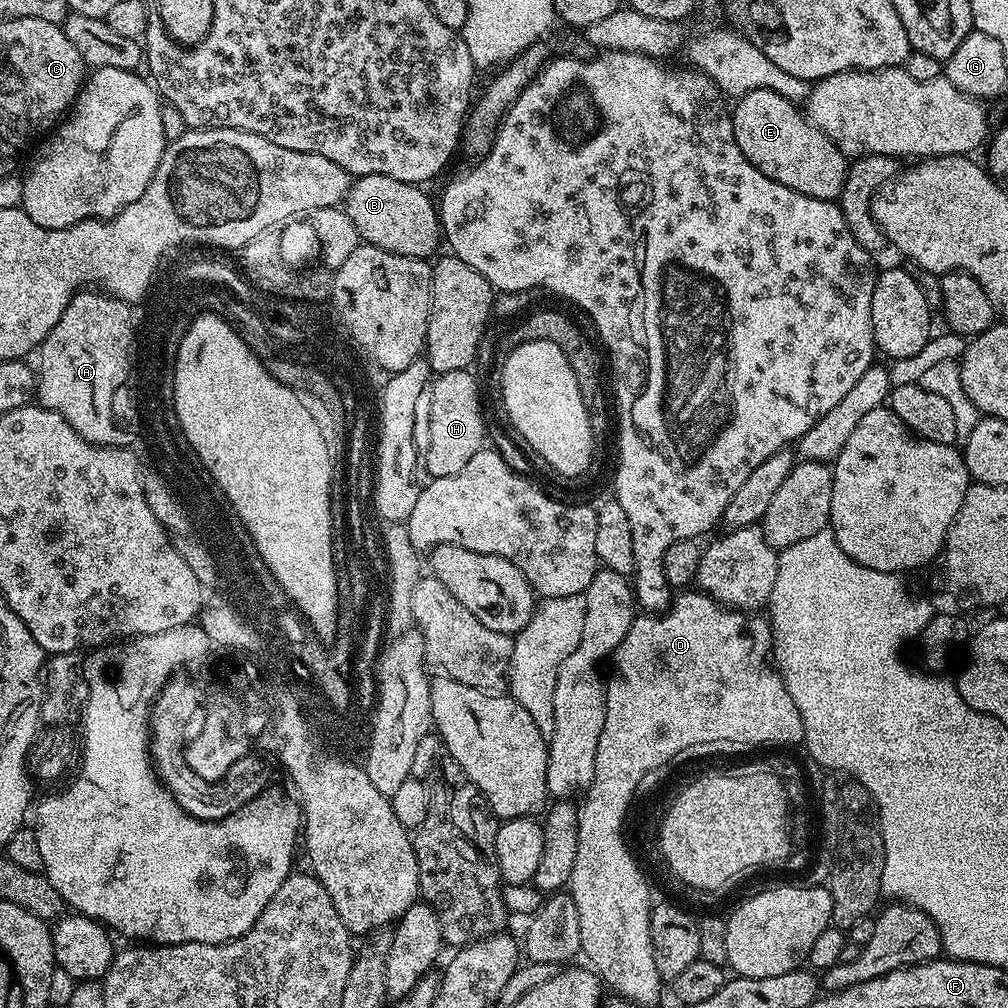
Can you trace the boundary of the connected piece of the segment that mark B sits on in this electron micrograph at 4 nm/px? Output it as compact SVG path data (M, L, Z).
M382 174L357 176L342 207L363 243L422 260L431 257L431 252L442 244L437 205L424 191L421 185L398 182L398 178L386 178Z

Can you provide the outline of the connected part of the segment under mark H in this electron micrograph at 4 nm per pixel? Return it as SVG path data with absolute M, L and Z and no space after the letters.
M450 370L441 372L432 381L432 397L430 398L430 446L426 446L426 470L429 477L449 476L458 474L464 469L466 462L474 458L481 448L485 447L484 440L484 408L480 405L480 388L476 385L473 373L468 370Z

